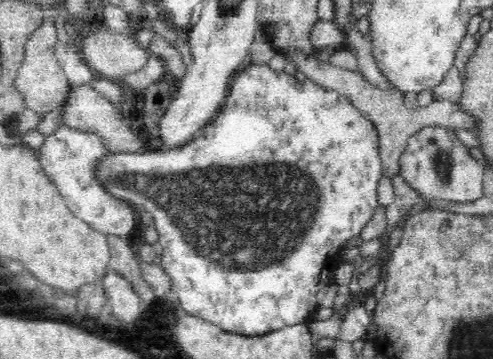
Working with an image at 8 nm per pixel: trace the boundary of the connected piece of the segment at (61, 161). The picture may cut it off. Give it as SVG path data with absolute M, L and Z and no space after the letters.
M63 125L57 127L53 135L45 136L43 145L36 151L42 171L56 186L75 217L82 219L89 228L106 237L129 237L135 229L135 218L138 213L126 200L115 199L107 193L94 179L94 163L105 152L109 152L102 146L98 135L83 133Z

